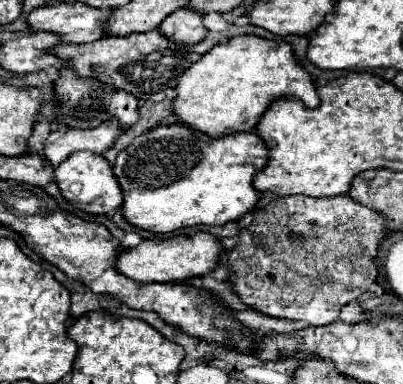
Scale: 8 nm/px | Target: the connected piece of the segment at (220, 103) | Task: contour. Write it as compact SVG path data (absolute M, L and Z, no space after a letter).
M255 35L233 37L215 45L179 77L175 91L173 113L183 125L199 129L211 139L253 131L271 101L283 95L301 99L305 107L319 107L313 79L295 61L291 47L283 41L269 41Z

